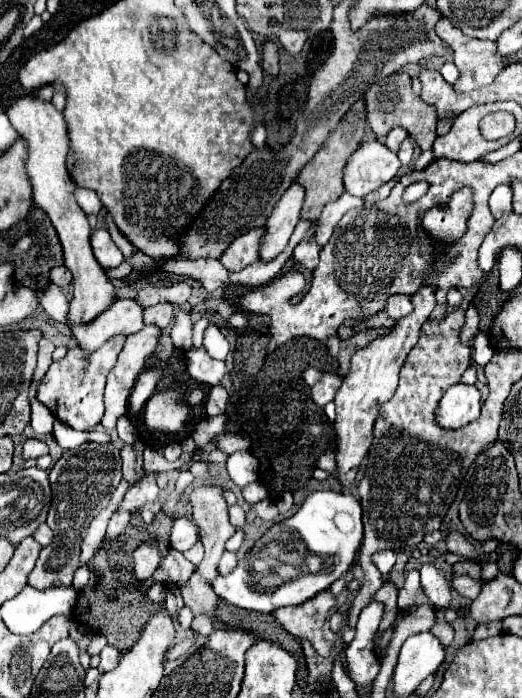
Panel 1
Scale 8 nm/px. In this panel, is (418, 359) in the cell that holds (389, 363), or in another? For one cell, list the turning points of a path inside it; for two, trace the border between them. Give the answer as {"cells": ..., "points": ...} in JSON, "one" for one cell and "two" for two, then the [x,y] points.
{"cells":"two","points":[[373,441],[374,425],[379,417],[382,405],[391,400],[395,395],[401,368],[409,352],[417,343],[423,324],[429,319]]}

